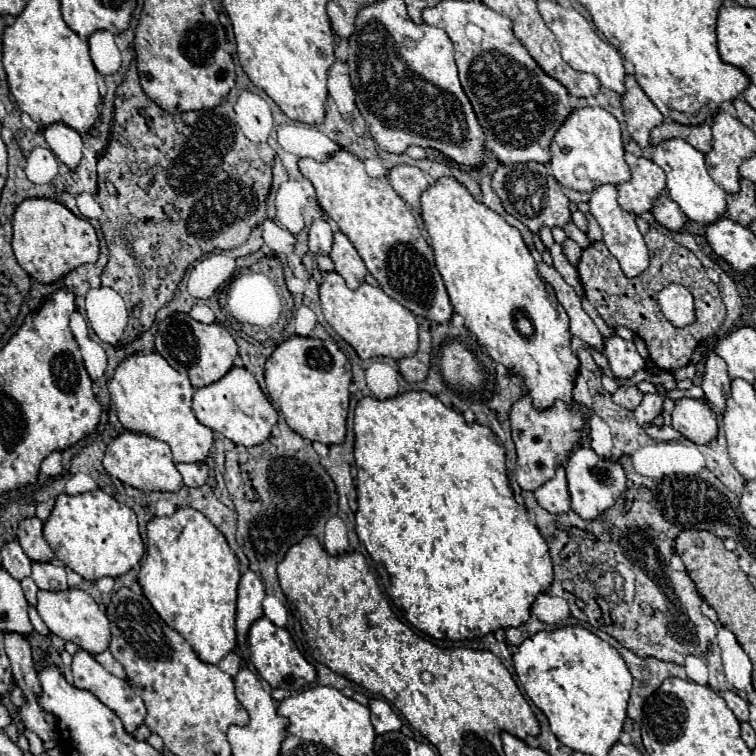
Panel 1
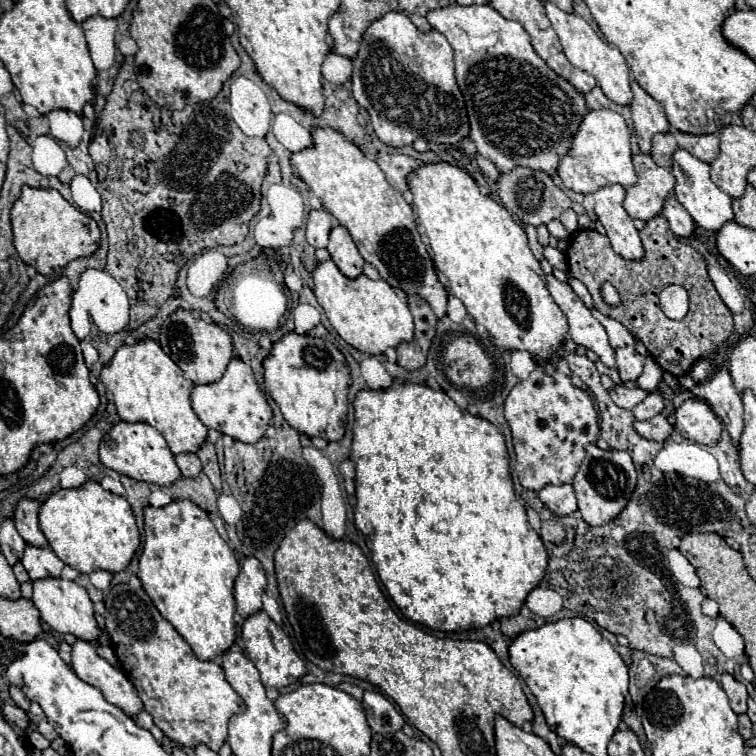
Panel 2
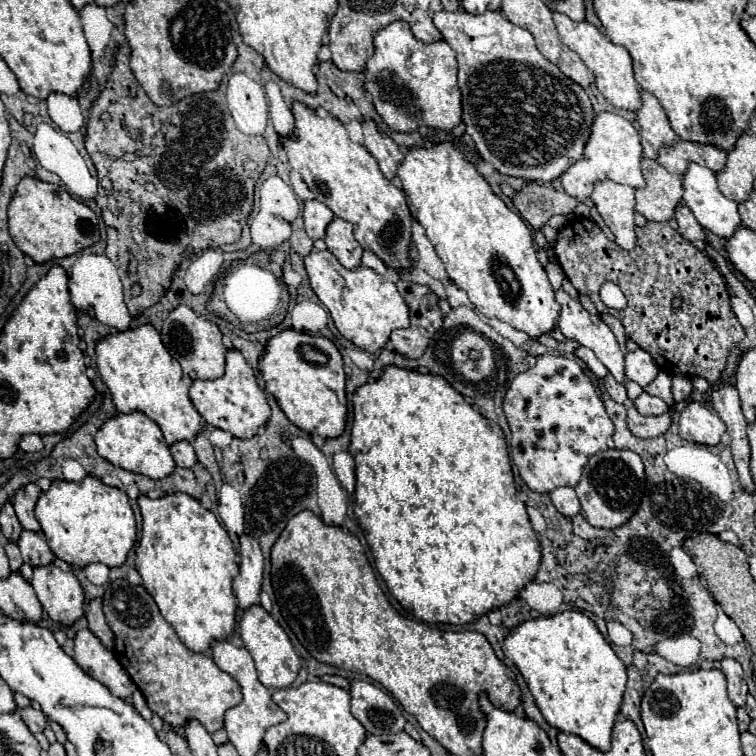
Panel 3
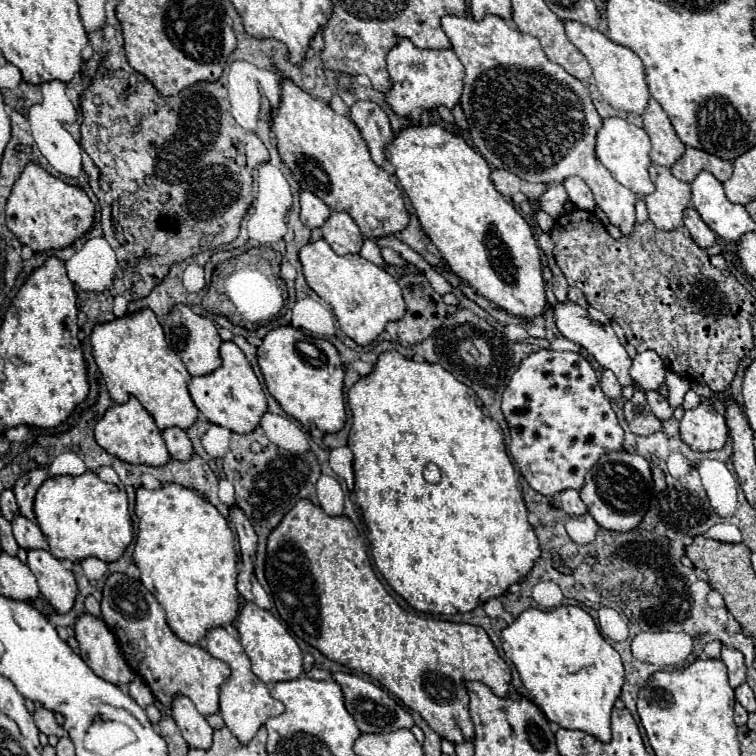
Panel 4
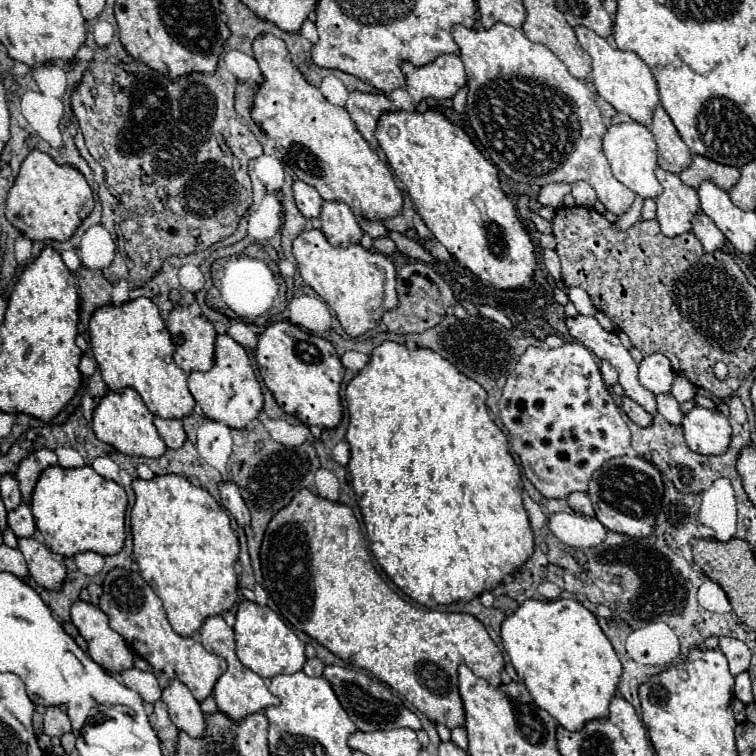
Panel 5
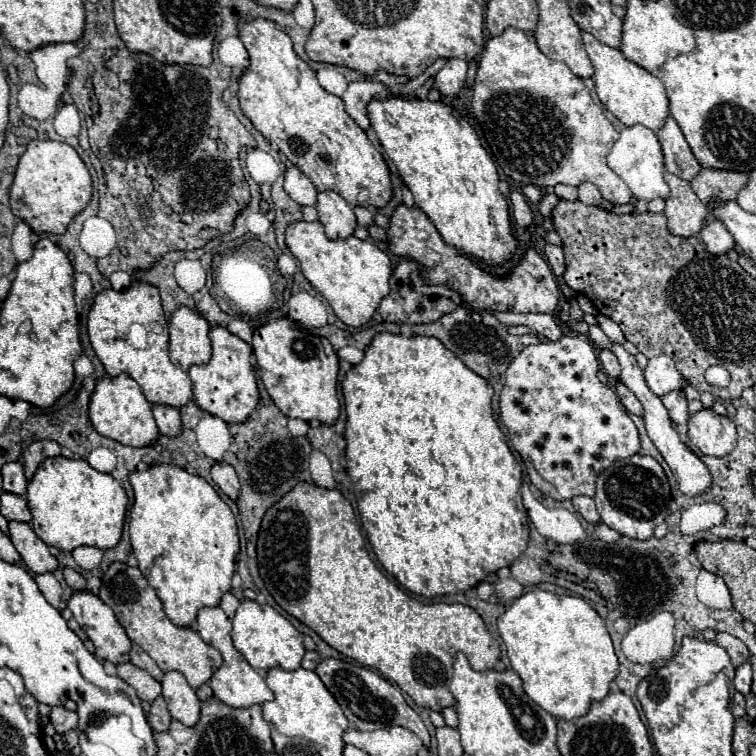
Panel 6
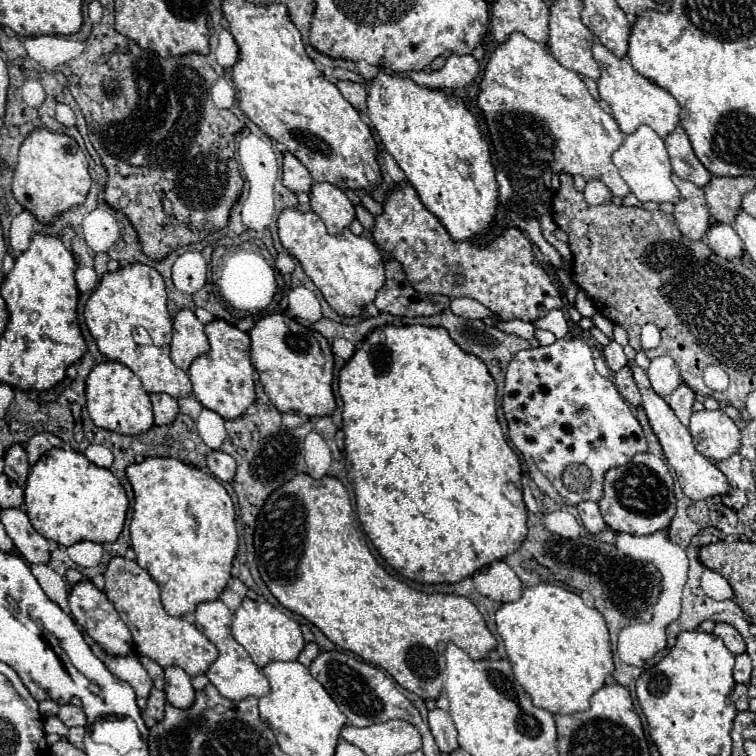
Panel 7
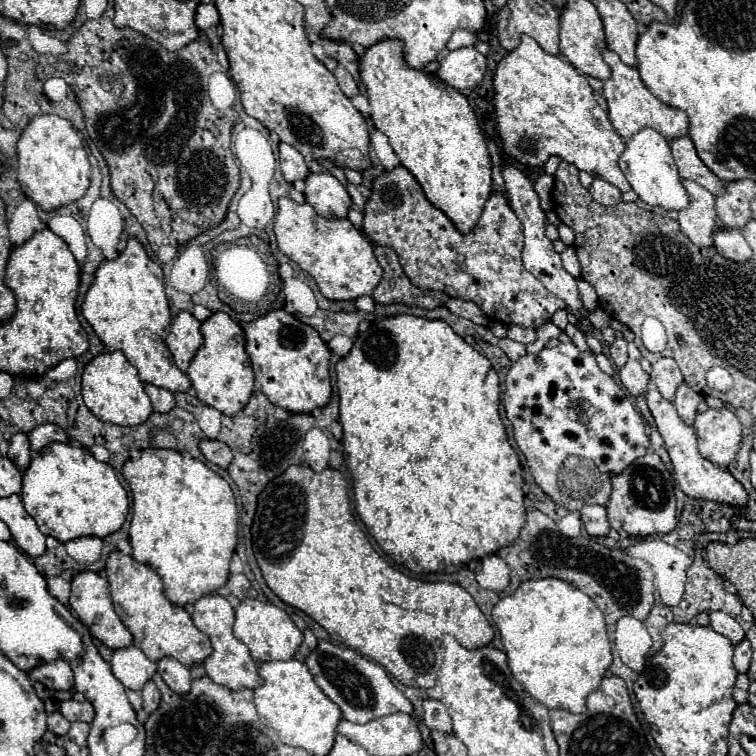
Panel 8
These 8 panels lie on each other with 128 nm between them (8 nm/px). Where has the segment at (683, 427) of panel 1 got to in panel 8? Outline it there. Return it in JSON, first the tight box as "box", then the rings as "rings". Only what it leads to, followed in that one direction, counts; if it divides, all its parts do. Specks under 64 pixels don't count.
{"box":[694,406,742,466],"rings":[[[726,406],[720,410],[708,408],[698,414],[694,420],[694,430],[698,434],[700,454],[718,466],[730,464],[740,450],[742,424]]]}

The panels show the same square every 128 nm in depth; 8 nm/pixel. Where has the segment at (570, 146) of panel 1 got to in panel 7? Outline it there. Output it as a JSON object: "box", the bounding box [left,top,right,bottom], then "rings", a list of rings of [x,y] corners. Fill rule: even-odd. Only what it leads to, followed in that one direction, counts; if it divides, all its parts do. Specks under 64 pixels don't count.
{"box":[584,126,680,204],"rings":[[[640,126],[636,132],[628,134],[622,146],[612,154],[612,162],[640,202],[652,200],[652,202],[672,202],[674,204],[680,198],[678,188],[670,180],[672,172],[670,172],[670,160],[668,160],[664,142],[652,128]],[[590,180],[584,188],[584,198],[588,204],[604,204],[604,202],[610,202],[612,194],[600,180]]]}

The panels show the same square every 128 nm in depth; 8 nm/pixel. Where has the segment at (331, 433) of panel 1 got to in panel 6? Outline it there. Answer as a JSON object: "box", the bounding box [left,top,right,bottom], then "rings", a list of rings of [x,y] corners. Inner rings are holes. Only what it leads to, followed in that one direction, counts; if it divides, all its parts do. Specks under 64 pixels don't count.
{"box":[188,318,338,424],"rings":[[[278,318],[254,332],[252,348],[258,374],[280,412],[304,422],[318,420],[322,424],[334,424],[338,420],[338,356],[326,338],[314,336],[310,330],[288,318]],[[216,326],[210,330],[212,340],[212,358],[204,366],[192,366],[188,370],[194,382],[194,402],[208,414],[222,418],[228,424],[238,424],[250,418],[254,412],[260,394],[256,386],[254,366],[252,362],[252,348],[240,340],[238,336],[230,334],[224,326]]]}

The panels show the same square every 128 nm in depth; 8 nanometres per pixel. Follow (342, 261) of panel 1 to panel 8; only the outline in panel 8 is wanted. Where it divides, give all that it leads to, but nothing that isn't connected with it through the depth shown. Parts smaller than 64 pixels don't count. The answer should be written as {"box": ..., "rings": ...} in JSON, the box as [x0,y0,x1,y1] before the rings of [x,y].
{"box":[306,174,352,218],"rings":[[[310,174],[306,180],[306,202],[324,218],[346,218],[352,206],[352,200],[346,188],[330,174]]]}

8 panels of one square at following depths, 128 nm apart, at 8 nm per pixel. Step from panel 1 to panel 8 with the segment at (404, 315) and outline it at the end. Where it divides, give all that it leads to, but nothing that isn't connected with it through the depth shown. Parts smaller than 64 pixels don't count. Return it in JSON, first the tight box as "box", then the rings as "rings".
{"box":[274,198,382,300],"rings":[[[292,198],[278,200],[274,220],[278,248],[308,272],[328,300],[356,300],[370,296],[382,280],[382,268],[374,256],[370,240],[348,220],[324,220],[310,204],[296,204]]]}

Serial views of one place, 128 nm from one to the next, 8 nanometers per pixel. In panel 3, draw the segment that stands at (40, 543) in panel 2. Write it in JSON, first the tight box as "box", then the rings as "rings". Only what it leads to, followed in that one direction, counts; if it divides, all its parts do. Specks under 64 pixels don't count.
{"box":[12,484,40,534],"rings":[[[26,484],[22,486],[16,496],[12,498],[12,506],[16,510],[16,516],[22,524],[24,530],[30,530],[30,532],[36,532],[40,534],[40,524],[38,520],[34,518],[34,506],[36,506],[36,500],[40,498],[40,490],[36,484]]]}

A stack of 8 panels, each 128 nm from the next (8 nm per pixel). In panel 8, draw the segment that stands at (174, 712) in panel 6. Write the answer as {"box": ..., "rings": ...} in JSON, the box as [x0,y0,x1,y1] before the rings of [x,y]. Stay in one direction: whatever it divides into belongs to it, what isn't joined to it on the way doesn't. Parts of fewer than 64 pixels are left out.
{"box":[158,658,192,696],"rings":[[[172,658],[160,660],[158,672],[172,692],[176,692],[180,696],[186,696],[190,692],[190,684],[192,684],[190,670],[186,666],[182,666],[178,660],[172,660]]]}

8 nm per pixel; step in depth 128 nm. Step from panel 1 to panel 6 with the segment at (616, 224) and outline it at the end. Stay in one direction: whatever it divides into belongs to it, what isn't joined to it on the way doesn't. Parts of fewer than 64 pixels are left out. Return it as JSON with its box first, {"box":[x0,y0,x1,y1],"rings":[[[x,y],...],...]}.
{"box":[472,28,630,204],"rings":[[[506,28],[500,36],[492,36],[484,44],[476,62],[472,112],[484,132],[494,160],[508,178],[542,190],[556,184],[578,186],[582,182],[592,182],[600,190],[602,198],[610,204],[630,204],[630,188],[606,166],[606,154],[612,148],[618,132],[606,120],[602,104],[590,96],[584,82],[574,76],[564,62],[542,54],[530,34],[518,28]]]}

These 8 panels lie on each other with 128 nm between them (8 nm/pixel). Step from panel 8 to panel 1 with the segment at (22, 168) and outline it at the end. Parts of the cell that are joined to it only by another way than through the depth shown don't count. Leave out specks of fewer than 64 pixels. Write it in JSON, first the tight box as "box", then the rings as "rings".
{"box":[12,198,98,284],"rings":[[[32,198],[24,200],[12,218],[14,238],[12,248],[18,264],[26,270],[40,284],[50,284],[64,278],[68,272],[82,264],[94,264],[98,260],[98,238],[92,224],[84,218],[74,216],[66,206],[44,200]]]}

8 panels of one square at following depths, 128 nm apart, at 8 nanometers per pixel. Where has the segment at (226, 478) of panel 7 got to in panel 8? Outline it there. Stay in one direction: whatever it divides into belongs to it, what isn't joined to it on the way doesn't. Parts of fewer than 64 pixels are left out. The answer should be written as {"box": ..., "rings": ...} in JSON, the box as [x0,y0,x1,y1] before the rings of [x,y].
{"box":[200,440,232,468],"rings":[[[202,440],[200,442],[200,450],[202,450],[202,454],[204,454],[206,460],[214,462],[220,468],[228,468],[230,462],[232,462],[232,452],[230,452],[230,448],[224,442]]]}

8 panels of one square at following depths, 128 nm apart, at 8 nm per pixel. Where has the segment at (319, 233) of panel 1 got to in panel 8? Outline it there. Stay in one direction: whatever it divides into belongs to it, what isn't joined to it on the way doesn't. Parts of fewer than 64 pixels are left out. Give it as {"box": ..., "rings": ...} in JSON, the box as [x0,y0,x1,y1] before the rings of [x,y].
{"box":[278,142,310,184],"rings":[[[282,142],[278,154],[280,154],[280,170],[282,170],[282,176],[284,176],[286,182],[292,184],[296,180],[306,180],[308,178],[310,170],[308,170],[302,154],[296,148]]]}

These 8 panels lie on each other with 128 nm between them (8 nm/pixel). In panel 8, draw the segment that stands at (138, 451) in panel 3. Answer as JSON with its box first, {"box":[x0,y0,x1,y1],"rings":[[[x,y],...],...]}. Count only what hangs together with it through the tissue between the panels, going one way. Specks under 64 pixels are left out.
{"box":[82,352,152,426],"rings":[[[104,352],[86,364],[82,374],[82,398],[98,420],[118,426],[144,424],[152,414],[152,404],[144,390],[144,384],[140,382],[138,370],[128,364],[122,352]]]}

